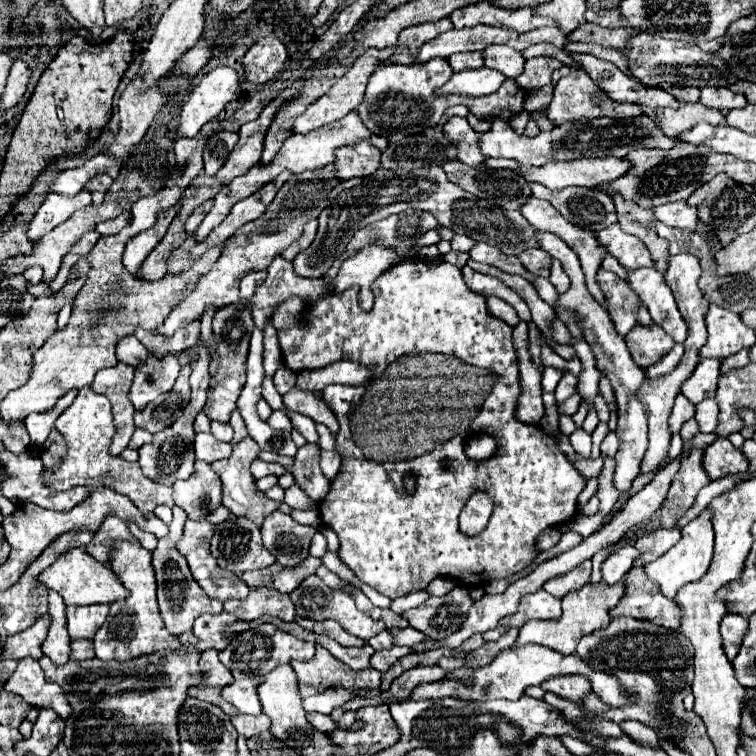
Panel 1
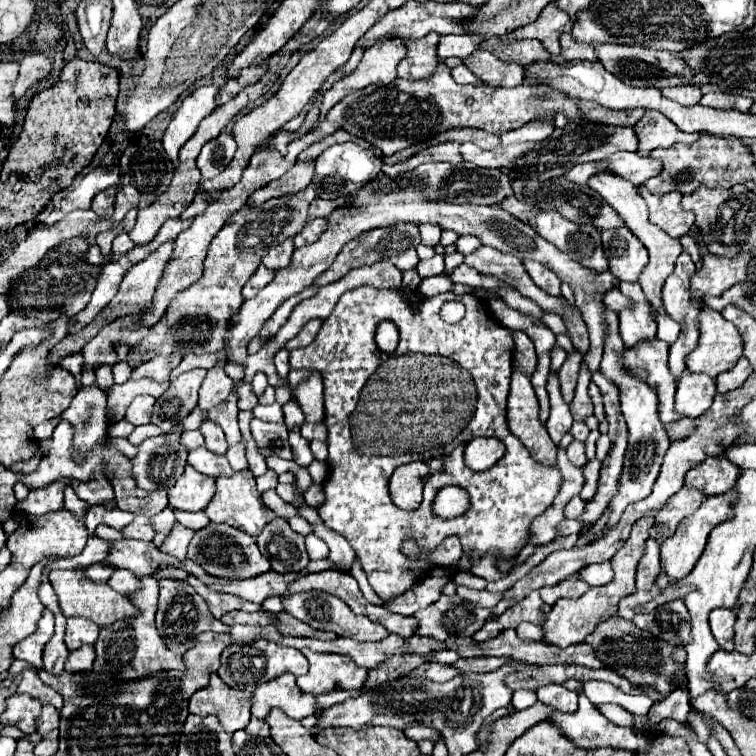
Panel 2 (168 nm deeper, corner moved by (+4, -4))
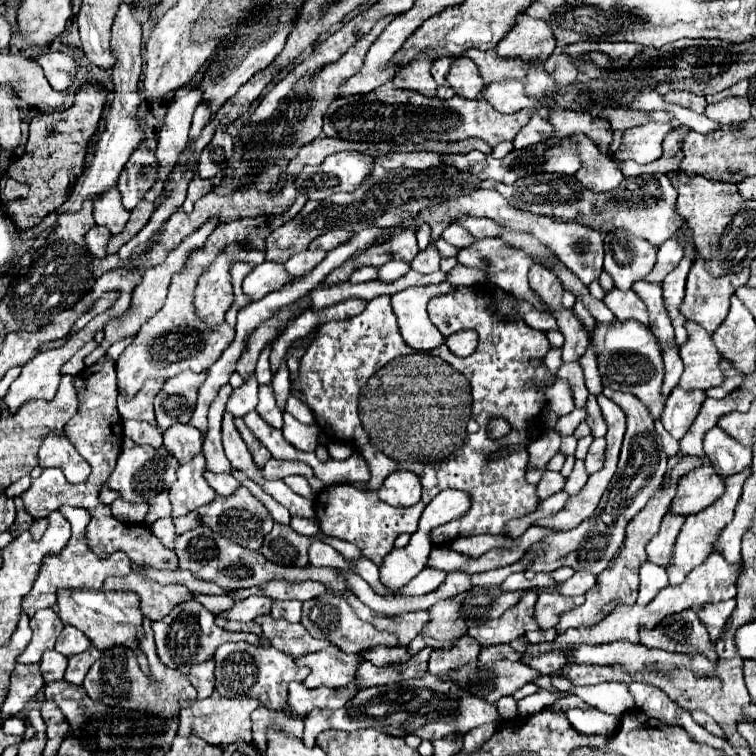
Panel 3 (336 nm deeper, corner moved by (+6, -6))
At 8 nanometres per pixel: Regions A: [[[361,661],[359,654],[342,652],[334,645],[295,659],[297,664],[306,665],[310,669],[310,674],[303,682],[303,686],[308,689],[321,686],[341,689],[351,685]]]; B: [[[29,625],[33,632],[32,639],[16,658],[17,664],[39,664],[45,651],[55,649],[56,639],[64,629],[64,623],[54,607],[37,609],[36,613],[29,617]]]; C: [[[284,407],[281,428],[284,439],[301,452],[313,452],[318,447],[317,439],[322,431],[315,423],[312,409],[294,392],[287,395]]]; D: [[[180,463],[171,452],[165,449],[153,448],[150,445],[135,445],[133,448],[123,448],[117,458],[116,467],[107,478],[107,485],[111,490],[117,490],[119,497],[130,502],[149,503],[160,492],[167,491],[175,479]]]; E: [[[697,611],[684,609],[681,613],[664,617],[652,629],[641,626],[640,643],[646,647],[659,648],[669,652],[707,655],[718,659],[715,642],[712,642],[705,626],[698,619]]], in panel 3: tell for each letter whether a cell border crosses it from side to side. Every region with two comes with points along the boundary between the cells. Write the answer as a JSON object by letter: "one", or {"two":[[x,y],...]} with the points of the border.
{"A":"one","B":"one","C":{"two":[[284,412],[291,413],[303,423],[315,423]]},"D":"one","E":"one"}

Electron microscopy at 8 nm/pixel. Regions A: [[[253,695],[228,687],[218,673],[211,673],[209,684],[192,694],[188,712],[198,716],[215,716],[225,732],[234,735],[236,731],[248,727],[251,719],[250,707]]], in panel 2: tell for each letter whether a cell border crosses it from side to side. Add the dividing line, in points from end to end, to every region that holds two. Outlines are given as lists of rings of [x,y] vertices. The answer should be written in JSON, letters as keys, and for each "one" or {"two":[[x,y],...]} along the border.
{"A":"one"}

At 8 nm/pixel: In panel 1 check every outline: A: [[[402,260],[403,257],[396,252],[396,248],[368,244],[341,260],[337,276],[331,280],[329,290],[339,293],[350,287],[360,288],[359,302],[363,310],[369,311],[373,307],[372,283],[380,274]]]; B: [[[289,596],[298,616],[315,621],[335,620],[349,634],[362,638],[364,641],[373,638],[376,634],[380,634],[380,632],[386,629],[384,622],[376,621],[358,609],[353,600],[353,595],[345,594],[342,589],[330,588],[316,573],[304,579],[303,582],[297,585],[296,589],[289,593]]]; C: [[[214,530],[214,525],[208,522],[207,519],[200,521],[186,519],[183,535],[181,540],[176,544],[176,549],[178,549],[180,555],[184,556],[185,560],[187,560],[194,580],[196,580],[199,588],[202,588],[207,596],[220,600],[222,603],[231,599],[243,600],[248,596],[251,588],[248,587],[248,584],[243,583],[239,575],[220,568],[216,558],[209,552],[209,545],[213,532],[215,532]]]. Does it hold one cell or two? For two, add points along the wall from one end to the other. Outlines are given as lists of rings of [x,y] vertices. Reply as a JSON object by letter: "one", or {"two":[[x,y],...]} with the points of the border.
{"A":"one","B":"one","C":"one"}

